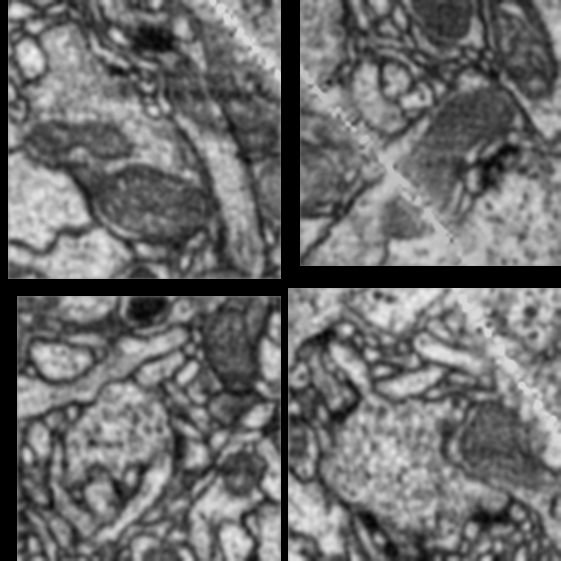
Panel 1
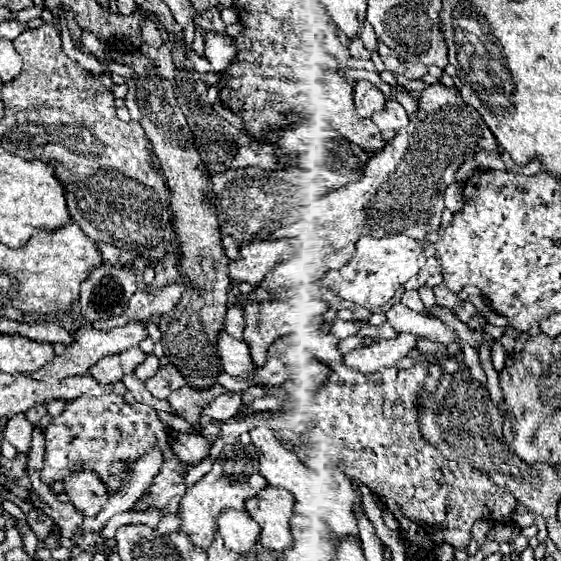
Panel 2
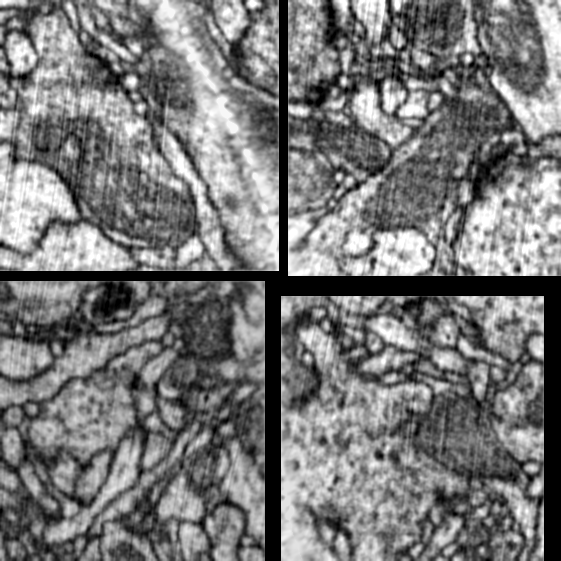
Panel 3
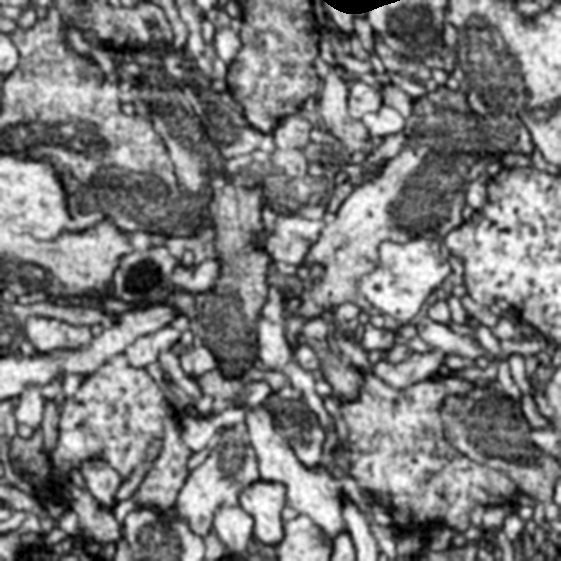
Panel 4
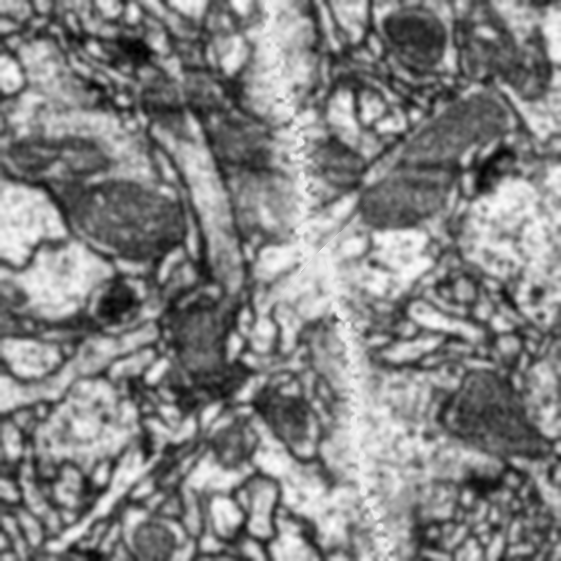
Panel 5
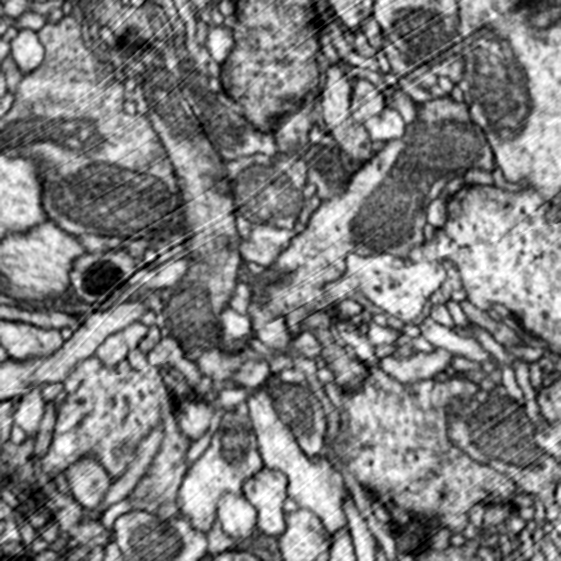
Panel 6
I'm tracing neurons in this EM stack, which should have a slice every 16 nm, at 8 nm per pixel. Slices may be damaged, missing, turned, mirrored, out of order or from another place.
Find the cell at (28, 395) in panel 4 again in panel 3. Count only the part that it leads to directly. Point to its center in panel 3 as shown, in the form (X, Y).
(12, 444)

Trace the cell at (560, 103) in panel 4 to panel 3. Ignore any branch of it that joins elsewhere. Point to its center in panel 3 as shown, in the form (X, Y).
(551, 33)

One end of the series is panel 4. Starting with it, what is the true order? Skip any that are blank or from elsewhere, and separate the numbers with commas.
4, 6, 2, 1, 5, 3

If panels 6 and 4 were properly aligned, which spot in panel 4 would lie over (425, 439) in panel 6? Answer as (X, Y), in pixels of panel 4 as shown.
(423, 441)

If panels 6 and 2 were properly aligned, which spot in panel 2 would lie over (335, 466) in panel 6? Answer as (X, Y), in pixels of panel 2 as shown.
(336, 468)

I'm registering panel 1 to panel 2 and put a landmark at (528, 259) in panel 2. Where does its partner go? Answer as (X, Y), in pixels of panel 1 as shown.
(552, 246)

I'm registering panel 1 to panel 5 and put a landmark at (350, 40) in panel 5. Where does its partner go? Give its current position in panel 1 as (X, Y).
(376, 15)

